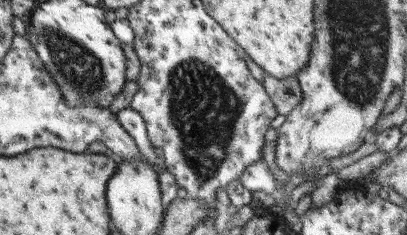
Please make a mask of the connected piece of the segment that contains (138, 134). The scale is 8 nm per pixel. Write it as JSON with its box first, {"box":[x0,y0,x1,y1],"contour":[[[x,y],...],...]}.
{"box":[116,108,165,171],"contour":[[[126,108],[116,113],[116,119],[119,125],[133,138],[133,142],[141,157],[145,158],[146,162],[156,167],[156,171],[160,171],[161,167],[165,167],[164,162],[154,153],[154,146],[151,145],[147,135],[145,122],[139,113]]]}

